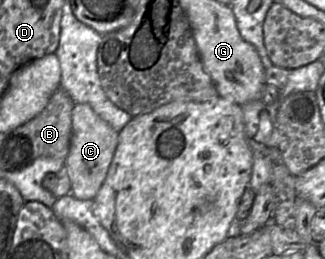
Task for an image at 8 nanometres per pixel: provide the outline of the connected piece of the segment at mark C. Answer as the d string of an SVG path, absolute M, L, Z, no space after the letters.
M75 104L72 134L65 166L71 181L71 194L79 200L93 200L100 190L118 146L119 133L101 119L88 104Z

